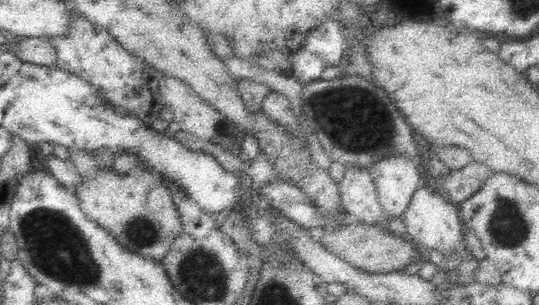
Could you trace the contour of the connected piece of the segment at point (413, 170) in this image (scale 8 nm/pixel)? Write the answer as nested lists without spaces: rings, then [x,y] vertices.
[[[406,154],[385,156],[369,169],[381,209],[390,216],[401,219],[409,207],[413,194],[421,186],[421,166]]]

